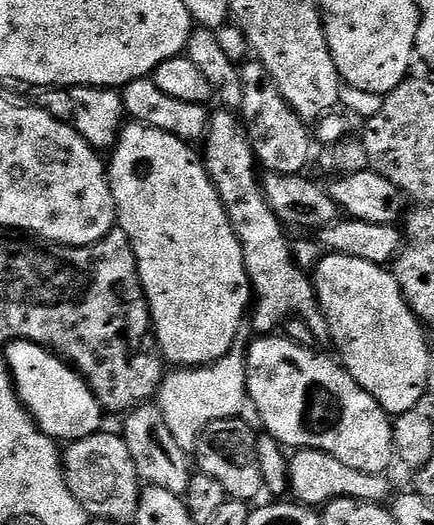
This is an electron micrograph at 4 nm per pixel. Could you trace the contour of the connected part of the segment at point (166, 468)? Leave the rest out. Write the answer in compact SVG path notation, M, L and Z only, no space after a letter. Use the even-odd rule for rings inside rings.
M150 402L134 408L124 417L123 435L127 442L127 450L131 450L131 458L135 462L135 470L146 485L154 484L163 490L171 490L171 494L184 497L191 486L191 478L195 475L190 453L171 434L167 426L167 418L163 418L160 407Z

